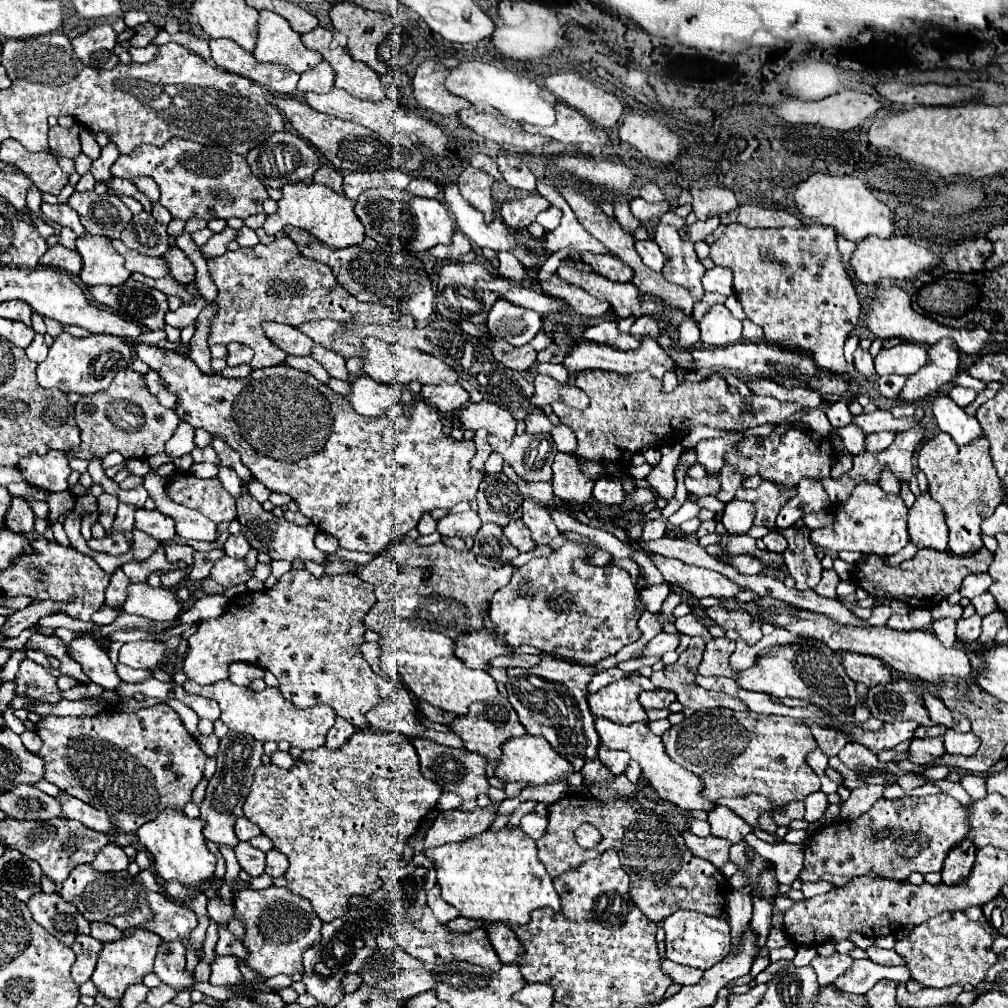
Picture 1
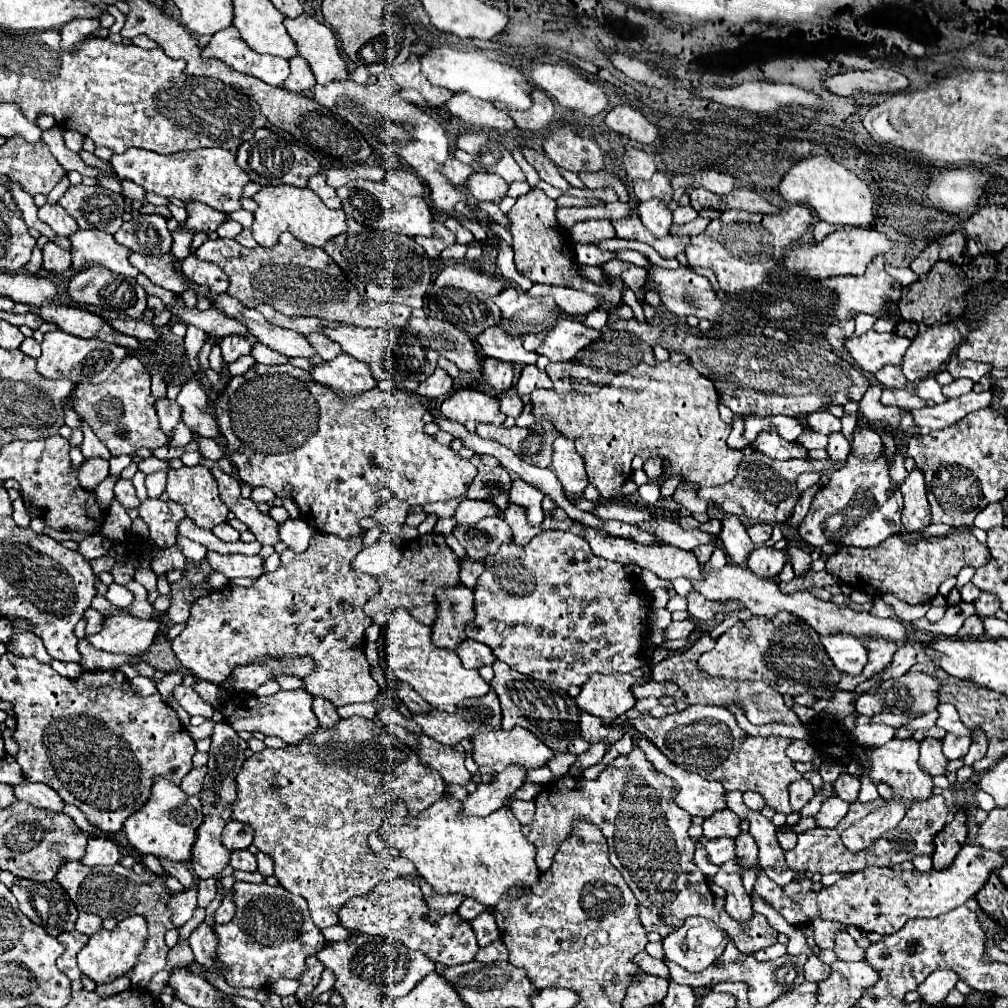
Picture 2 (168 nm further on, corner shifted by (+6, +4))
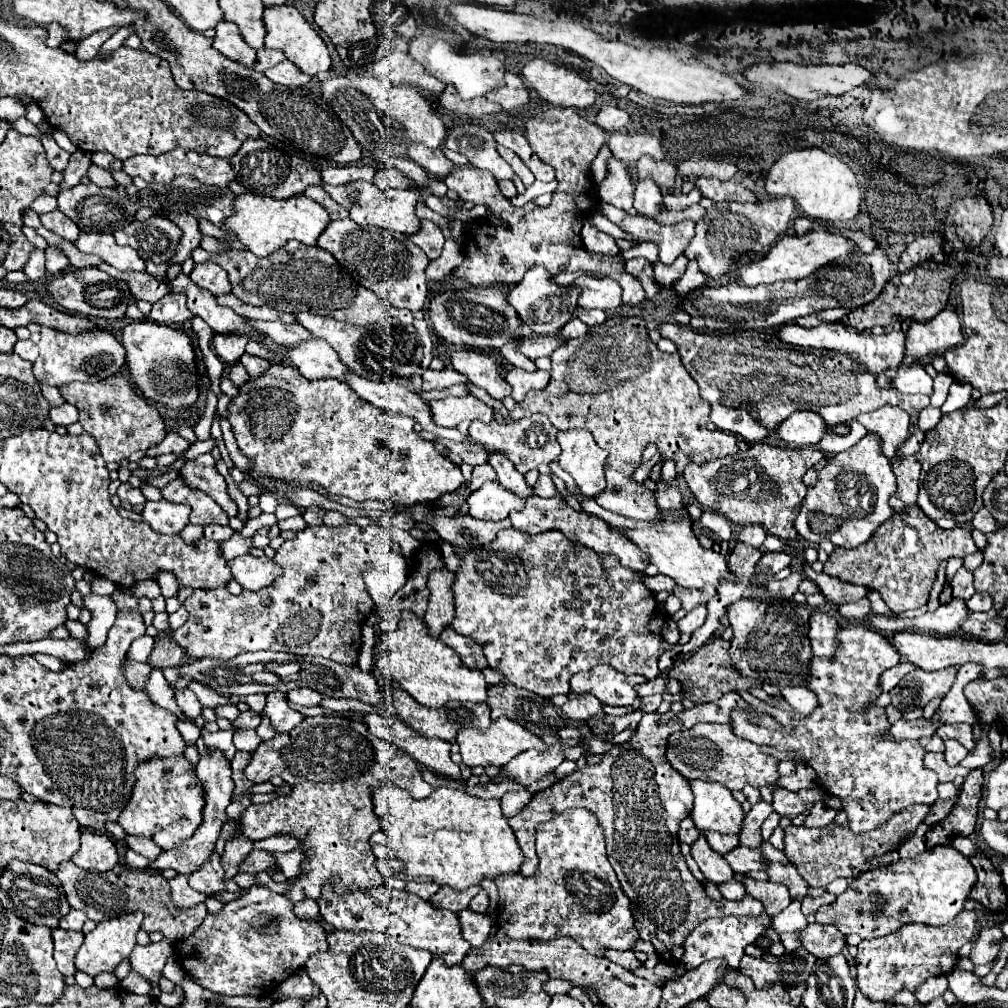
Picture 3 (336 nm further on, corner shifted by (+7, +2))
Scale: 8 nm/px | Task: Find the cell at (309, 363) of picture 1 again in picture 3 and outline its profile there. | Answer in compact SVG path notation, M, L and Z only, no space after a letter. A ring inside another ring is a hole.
M242 355L240 363L246 367L246 371L248 371L248 375L252 379L262 377L268 371L268 367L270 367L270 361L266 361L262 357L254 357L254 355Z

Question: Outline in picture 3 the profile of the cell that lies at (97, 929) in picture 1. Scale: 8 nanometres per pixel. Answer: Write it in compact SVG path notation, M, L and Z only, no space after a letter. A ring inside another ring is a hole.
M70 909L70 913L60 919L58 927L60 927L60 929L70 929L70 931L80 931L82 925L84 925L84 921L86 921L86 915L84 915L82 911Z

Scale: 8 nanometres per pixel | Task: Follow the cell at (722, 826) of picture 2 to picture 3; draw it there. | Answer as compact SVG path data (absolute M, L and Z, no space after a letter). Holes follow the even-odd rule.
M706 831L706 839L708 839L710 847L720 855L726 855L728 851L738 847L736 835L722 835L722 833L716 833L716 831Z

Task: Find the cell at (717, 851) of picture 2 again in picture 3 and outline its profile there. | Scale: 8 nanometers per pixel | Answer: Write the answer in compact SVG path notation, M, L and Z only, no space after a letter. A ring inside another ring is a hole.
M738 845L734 851L726 853L724 859L730 863L734 873L750 873L750 871L766 871L766 859L760 849L750 849Z

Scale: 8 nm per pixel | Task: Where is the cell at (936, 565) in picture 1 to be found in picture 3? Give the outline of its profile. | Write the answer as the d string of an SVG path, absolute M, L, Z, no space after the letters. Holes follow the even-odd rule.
M910 507L908 511L900 511L900 515L894 513L888 523L882 523L868 543L862 543L856 549L836 547L824 563L824 573L854 585L864 585L866 589L876 589L890 607L892 615L898 615L902 611L926 605L940 561L950 557L962 559L976 551L978 547L966 527L940 529L924 515L924 511Z

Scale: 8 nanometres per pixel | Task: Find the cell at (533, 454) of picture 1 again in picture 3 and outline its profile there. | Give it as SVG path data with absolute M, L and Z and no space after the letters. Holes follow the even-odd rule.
M540 413L524 417L520 421L510 421L510 423L492 421L492 423L484 425L480 421L472 421L470 429L468 429L470 439L482 443L486 449L504 451L520 473L528 473L530 469L536 469L540 463L550 463L560 455L560 445L556 441L556 433L558 433L558 429L548 421L548 417L544 417Z

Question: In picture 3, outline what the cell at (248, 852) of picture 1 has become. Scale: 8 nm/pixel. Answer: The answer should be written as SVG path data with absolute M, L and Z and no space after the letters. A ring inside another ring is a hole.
M256 849L240 865L242 873L260 873L260 871L268 873L270 869L278 869L278 863L276 863L274 855L268 853L268 851L256 851Z

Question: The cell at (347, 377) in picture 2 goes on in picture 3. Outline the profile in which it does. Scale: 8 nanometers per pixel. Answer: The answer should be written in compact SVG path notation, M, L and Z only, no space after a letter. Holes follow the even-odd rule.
M316 337L298 343L296 347L286 347L284 355L288 357L290 365L296 367L306 379L344 379L344 373L348 371L340 363L338 353Z

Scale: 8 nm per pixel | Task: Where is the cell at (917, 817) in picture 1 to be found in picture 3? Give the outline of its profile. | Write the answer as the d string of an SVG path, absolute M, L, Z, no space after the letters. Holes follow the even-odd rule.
M912 805L904 811L898 811L884 827L878 827L876 831L870 831L866 835L852 835L848 827L848 819L844 811L838 811L834 821L822 829L806 829L806 827L786 827L784 835L784 853L788 859L796 865L798 873L810 883L810 887L826 887L836 877L858 877L858 867L862 863L868 863L872 857L882 855L886 851L896 849L906 833L914 833L916 827L922 823L922 819L928 815L926 805Z

